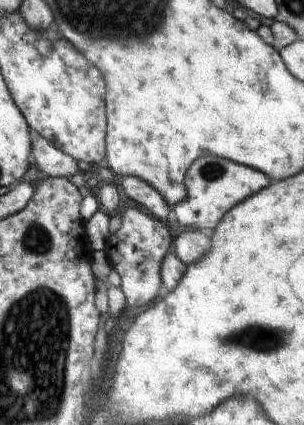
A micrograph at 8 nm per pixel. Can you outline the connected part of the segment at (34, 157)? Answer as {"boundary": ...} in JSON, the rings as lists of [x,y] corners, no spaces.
{"boundary":[[[42,136],[32,142],[31,162],[48,177],[74,176],[80,170],[77,160],[52,146]]]}

